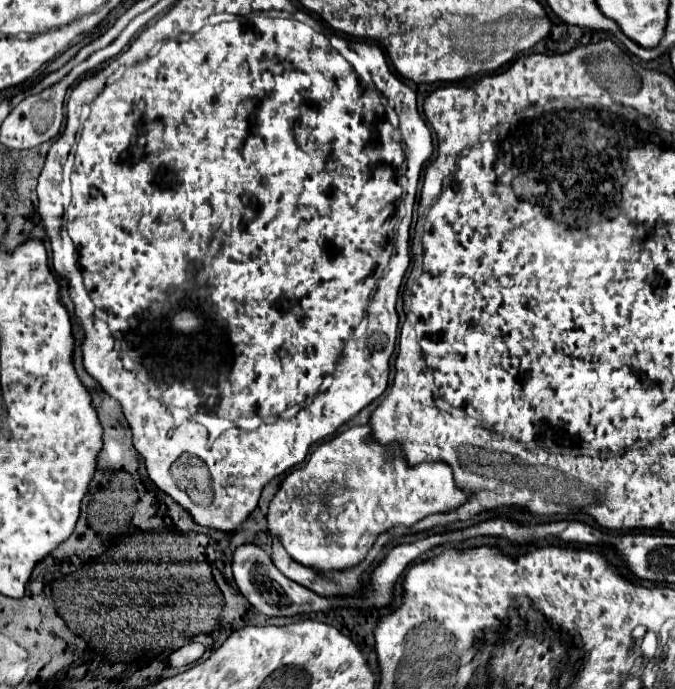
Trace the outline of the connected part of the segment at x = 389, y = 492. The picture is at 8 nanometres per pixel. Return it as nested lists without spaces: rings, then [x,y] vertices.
[[[353,425],[335,435],[331,441],[321,443],[305,461],[303,469],[293,469],[281,481],[277,493],[269,503],[267,531],[285,547],[293,561],[311,567],[317,573],[345,571],[363,561],[381,533],[393,527],[411,527],[435,513],[455,511],[457,507],[467,503],[469,497],[469,491],[457,487],[453,471],[447,463],[433,461],[411,467],[399,443],[379,445],[373,437],[371,425]]]

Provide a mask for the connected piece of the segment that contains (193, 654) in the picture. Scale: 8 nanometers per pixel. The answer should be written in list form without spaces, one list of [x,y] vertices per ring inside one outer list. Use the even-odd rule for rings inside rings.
[[[189,643],[181,649],[177,649],[175,653],[171,653],[169,657],[169,665],[171,667],[185,667],[185,665],[191,665],[195,663],[197,659],[201,659],[205,653],[205,647],[201,643]]]

